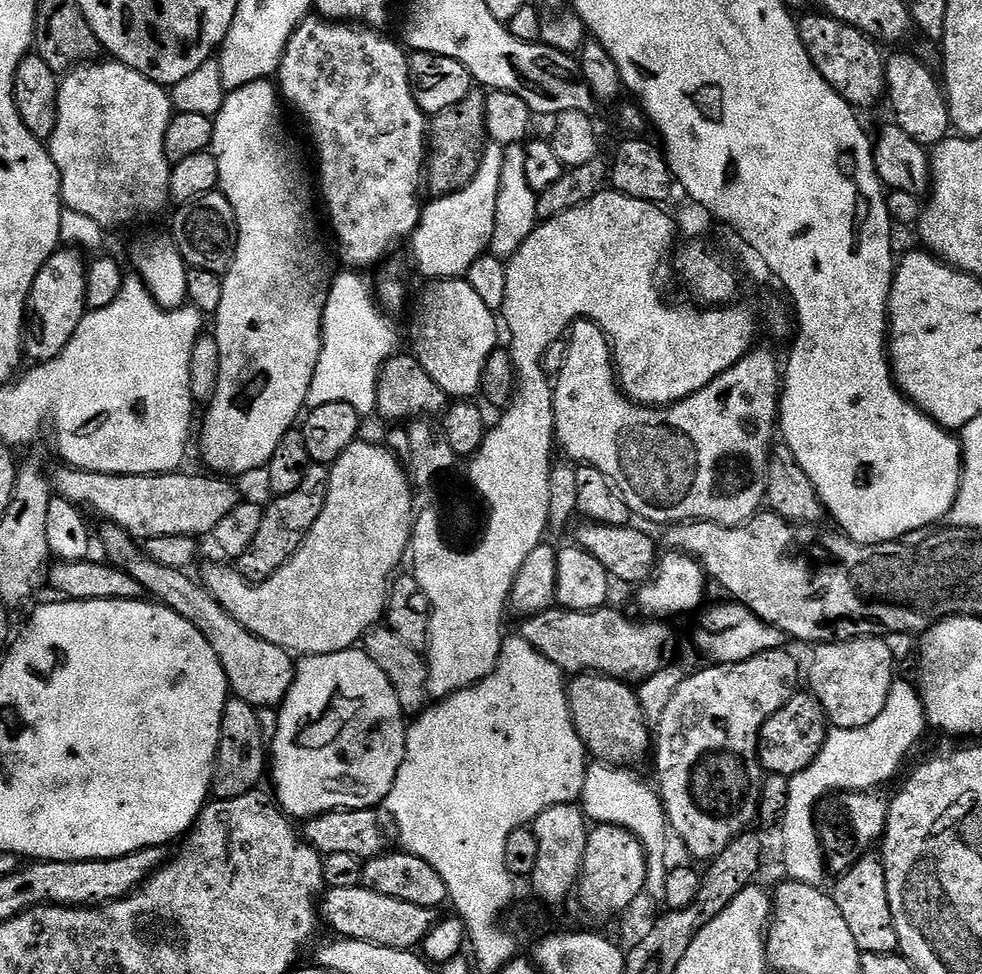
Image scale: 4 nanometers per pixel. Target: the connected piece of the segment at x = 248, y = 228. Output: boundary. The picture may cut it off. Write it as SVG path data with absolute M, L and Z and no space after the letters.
M263 79L254 82L250 82L248 85L242 86L240 89L234 89L227 93L224 100L222 110L217 116L214 117L212 125L214 126L214 138L212 139L212 147L210 149L212 157L218 162L218 174L220 175L220 182L218 185L219 191L223 192L224 197L230 202L230 206L234 210L236 215L236 229L238 230L238 238L236 239L236 253L232 259L232 265L229 266L228 271L223 273L222 279L224 285L222 286L222 306L218 306L218 310L214 313L214 320L216 320L216 329L214 329L214 335L218 342L218 354L220 355L220 369L218 370L218 386L214 390L212 399L207 401L206 407L208 408L204 412L204 425L199 425L198 436L200 432L200 456L204 459L205 469L211 470L216 474L223 474L228 478L237 478L236 476L244 476L247 472L256 472L259 470L267 469L270 458L274 458L274 450L278 450L278 442L282 442L282 438L287 432L293 431L294 425L292 424L301 419L302 413L305 411L307 394L310 393L311 379L314 378L315 367L318 366L319 354L323 348L323 320L324 320L324 308L327 306L327 296L331 289L334 279L334 271L332 272L332 264L328 261L328 252L324 249L324 244L320 241L320 236L316 233L316 208L312 205L312 196L314 200L314 184L308 181L308 176L304 173L304 164L300 161L300 156L296 153L294 145L288 141L288 132L284 129L284 116L280 113L282 109L282 97L278 91L277 85L273 83L271 79Z

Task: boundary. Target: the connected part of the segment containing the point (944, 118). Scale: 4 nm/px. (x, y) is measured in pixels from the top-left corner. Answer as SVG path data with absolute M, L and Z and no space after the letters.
M896 50L893 56L887 57L884 65L884 82L886 85L887 103L892 103L892 112L894 115L894 123L900 127L906 134L910 134L910 138L914 138L918 143L925 146L935 146L945 139L950 132L950 121L948 118L948 98L944 94L941 81L938 79L931 67L925 64L919 56L911 51L900 52L904 50Z

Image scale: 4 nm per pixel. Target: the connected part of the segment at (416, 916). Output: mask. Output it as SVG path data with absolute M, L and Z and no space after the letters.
M366 887L338 890L328 888L322 896L322 920L333 928L337 937L346 940L361 940L374 946L386 946L394 950L412 950L423 945L426 934L430 934L433 924L437 923L437 913L430 908L414 906L414 902L402 902L398 898L386 898L386 894L378 894Z

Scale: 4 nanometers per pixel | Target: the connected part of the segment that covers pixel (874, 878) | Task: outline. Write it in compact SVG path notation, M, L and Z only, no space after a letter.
M876 854L866 855L837 880L840 881L836 884L834 899L838 910L842 910L842 918L846 918L846 926L850 926L850 934L854 934L854 942L858 942L861 953L893 955L900 943L894 918L890 914L883 859Z

